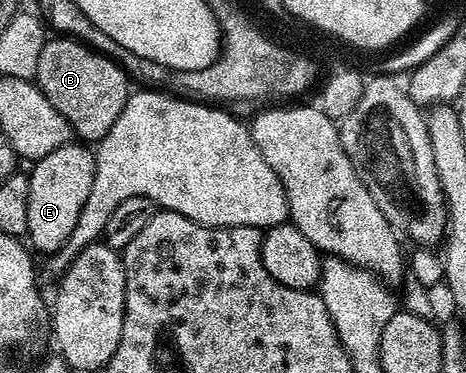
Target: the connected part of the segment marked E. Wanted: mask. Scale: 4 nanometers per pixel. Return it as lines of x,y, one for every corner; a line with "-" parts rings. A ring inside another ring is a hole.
70,142
36,161
32,168
33,172
28,173
31,194
27,194
27,240
38,253
52,254
62,248
71,230
75,230
79,210
83,210
87,194
91,194
95,152
84,143

